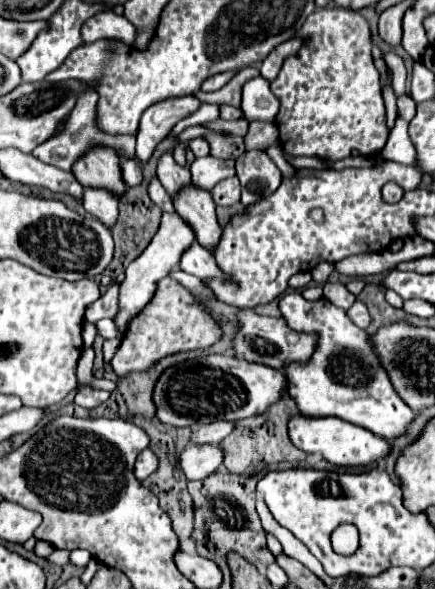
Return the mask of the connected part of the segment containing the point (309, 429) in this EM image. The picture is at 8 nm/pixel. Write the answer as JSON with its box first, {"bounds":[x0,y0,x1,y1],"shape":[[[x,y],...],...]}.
{"bounds":[289,414,389,466],"shape":[[[303,414],[291,416],[289,438],[299,450],[303,450],[307,454],[317,452],[335,466],[367,466],[367,464],[375,462],[377,458],[385,458],[385,454],[389,452],[387,440],[371,434],[369,430],[365,430],[361,426],[349,424],[341,418],[309,418]]]}

